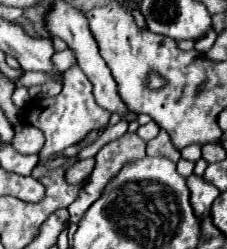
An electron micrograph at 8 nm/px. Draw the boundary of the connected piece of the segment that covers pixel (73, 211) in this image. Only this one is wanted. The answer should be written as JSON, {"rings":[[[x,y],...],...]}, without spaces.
{"rings":[[[126,132],[120,140],[112,140],[110,144],[104,144],[100,152],[94,156],[96,164],[92,174],[88,176],[82,192],[78,194],[76,202],[68,208],[70,222],[78,222],[84,212],[98,200],[104,184],[118,172],[120,164],[126,164],[128,160],[144,158],[146,156],[146,142],[134,132]]]}

